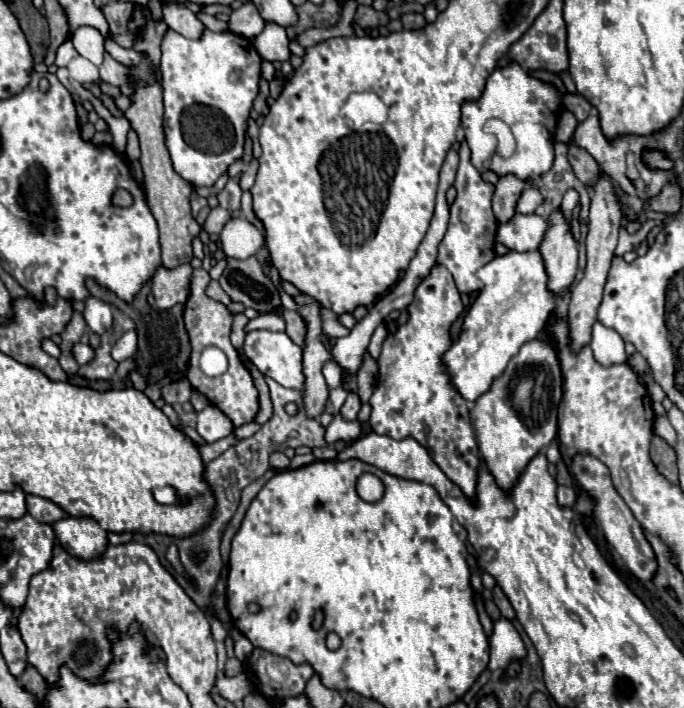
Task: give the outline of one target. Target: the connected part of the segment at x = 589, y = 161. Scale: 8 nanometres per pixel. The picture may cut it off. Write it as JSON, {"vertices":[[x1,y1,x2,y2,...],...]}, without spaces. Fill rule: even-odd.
{"vertices":[[574,140,568,142,568,160,574,168,574,174,588,186,592,186,596,182,596,176,600,172,600,166,598,162,586,152,586,150,580,150,580,146,574,144]]}

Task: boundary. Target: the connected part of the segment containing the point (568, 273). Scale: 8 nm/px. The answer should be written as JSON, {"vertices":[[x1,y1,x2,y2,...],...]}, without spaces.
{"vertices":[[560,210,550,214,548,230,540,244,540,254,548,272,548,290,558,298,564,298,576,280,578,248,570,234,570,226,562,218]]}

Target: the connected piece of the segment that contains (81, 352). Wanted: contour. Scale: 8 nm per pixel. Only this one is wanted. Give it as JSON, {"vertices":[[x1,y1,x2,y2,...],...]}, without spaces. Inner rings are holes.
{"vertices":[[74,344,74,346,72,346,72,356,76,358,78,364,86,364,86,362,92,360,94,350,92,350,90,346,86,346,86,344]]}

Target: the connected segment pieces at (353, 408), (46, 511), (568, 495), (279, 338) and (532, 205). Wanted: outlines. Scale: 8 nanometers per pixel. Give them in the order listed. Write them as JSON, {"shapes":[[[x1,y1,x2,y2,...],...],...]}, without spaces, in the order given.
{"shapes":[[[350,392,350,394,348,394,348,398,346,398,346,402,344,402,344,406,340,408,340,414,342,414,342,418,344,418,344,420,356,420,358,410,360,410,358,394]],[[26,496,26,508,28,508,28,514,32,514,38,522,44,522,44,524,54,524,56,520,66,518,66,512,60,506,40,496]],[[560,486,560,488,558,488,558,504,564,506,564,508,572,508,574,502,576,502,574,490,568,488,568,486]],[[248,332,242,344,242,354,256,364,264,376,276,380,284,388,302,390,302,348,296,346,286,332]],[[526,188,520,196,520,202,516,204,516,212,520,214,532,214,536,212,536,208,542,204,542,194,538,188]]]}

